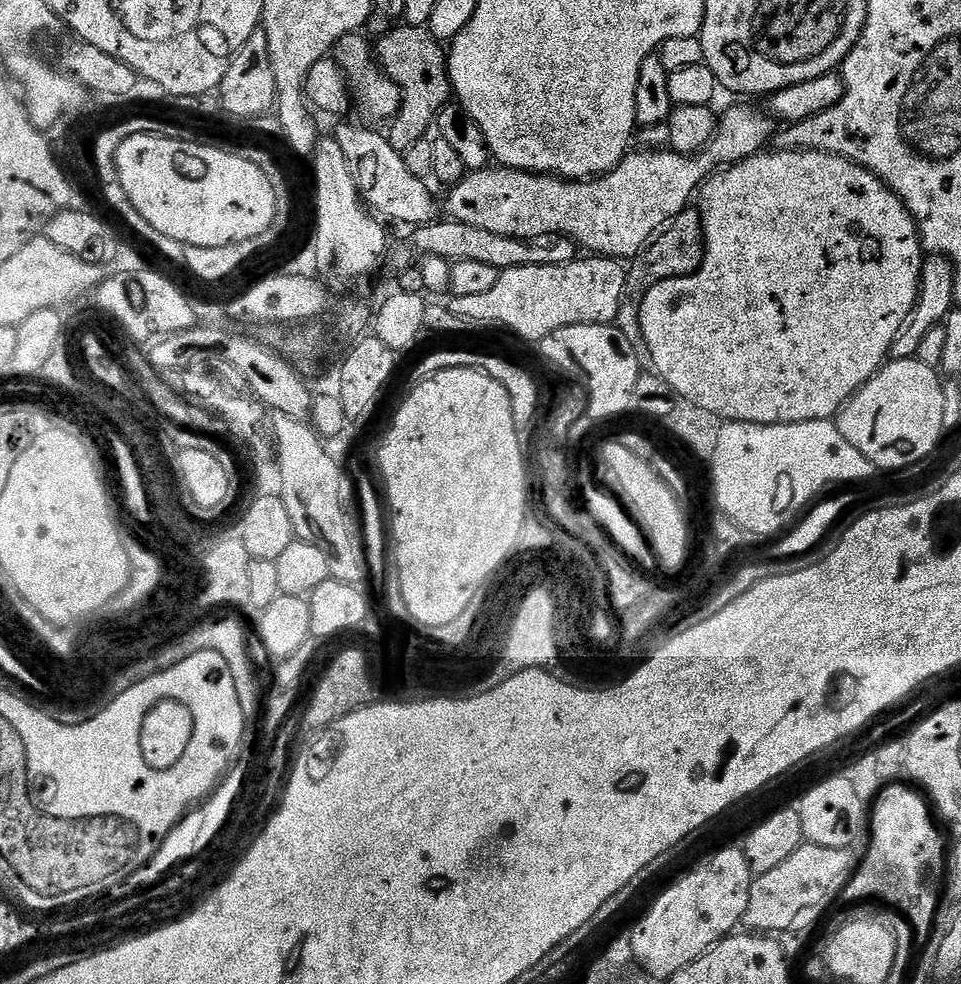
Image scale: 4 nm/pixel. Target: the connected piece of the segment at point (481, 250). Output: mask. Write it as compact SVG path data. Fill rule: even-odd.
M451 218L437 219L434 224L417 227L412 236L412 244L420 254L437 256L449 262L482 262L505 272L518 266L538 266L539 264L568 264L577 259L578 245L575 240L556 238L551 242L533 242L518 240L494 234L491 230L482 230L478 226L466 226Z

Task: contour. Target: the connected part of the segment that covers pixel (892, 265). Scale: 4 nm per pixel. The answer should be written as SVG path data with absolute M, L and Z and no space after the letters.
M765 150L756 155L725 167L708 177L698 189L698 211L701 218L701 230L704 232L704 260L696 272L684 277L670 278L668 281L658 282L646 294L641 302L641 328L645 335L646 345L649 346L655 375L664 380L673 393L679 399L694 402L694 406L702 406L702 410L710 410L710 414L716 414L723 420L737 424L801 424L802 422L814 422L815 420L832 420L843 408L845 402L853 396L869 378L875 376L884 367L892 351L892 343L895 342L899 332L904 331L908 322L908 315L914 310L916 300L920 297L920 271L925 258L924 246L920 242L920 232L916 229L916 220L908 212L906 205L880 181L868 168L847 160L841 156L832 156L828 152L810 152L807 150Z

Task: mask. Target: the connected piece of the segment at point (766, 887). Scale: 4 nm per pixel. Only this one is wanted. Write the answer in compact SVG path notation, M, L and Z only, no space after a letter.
M801 844L782 866L774 866L774 870L753 879L743 923L749 924L756 934L779 934L795 929L801 923L799 920L818 919L832 903L840 900L842 890L856 873L858 856L854 853L852 848Z

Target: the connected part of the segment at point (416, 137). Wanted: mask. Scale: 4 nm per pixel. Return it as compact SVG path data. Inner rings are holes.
M396 26L393 32L388 32L374 48L374 56L382 69L383 75L389 76L400 91L400 110L398 115L387 125L386 135L394 150L404 153L414 146L414 142L425 139L433 131L436 116L453 99L452 80L448 76L448 58L441 41L436 40L427 27L414 28L411 26Z

